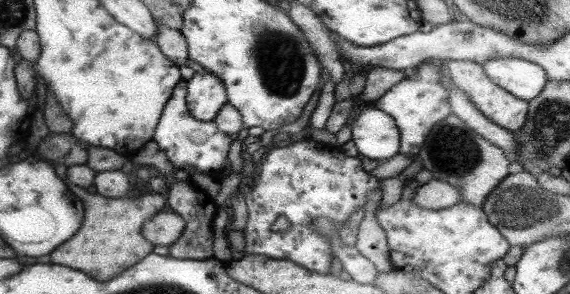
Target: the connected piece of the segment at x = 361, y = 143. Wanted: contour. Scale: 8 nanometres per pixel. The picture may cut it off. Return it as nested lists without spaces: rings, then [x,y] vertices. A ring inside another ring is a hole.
[[[366,103],[360,104],[351,121],[351,137],[358,157],[381,163],[399,153],[399,130],[393,119]]]

